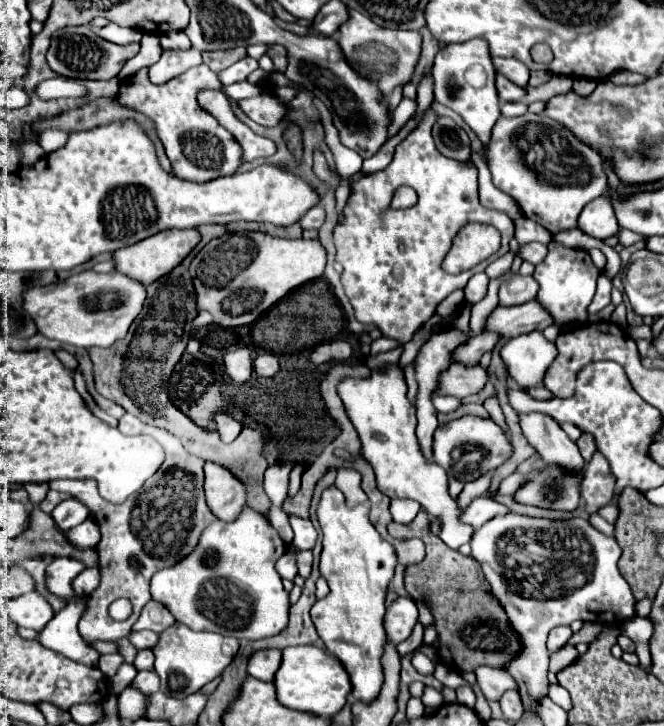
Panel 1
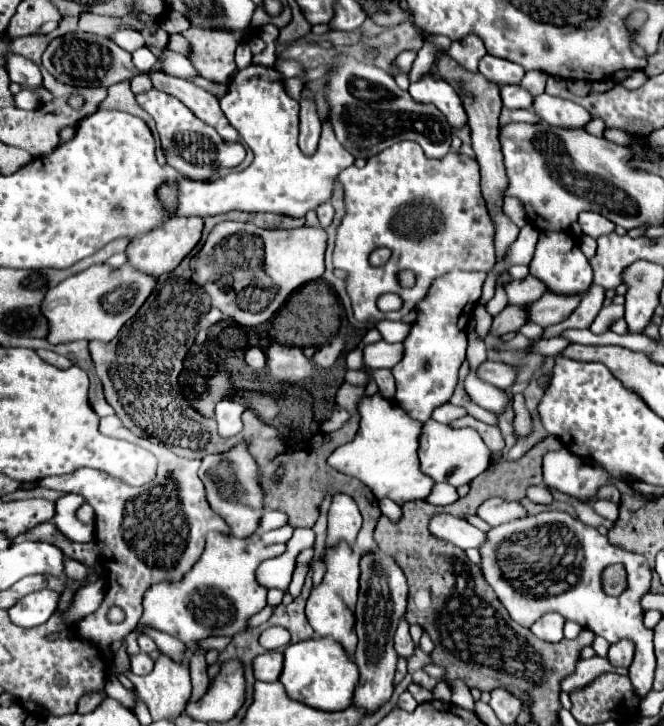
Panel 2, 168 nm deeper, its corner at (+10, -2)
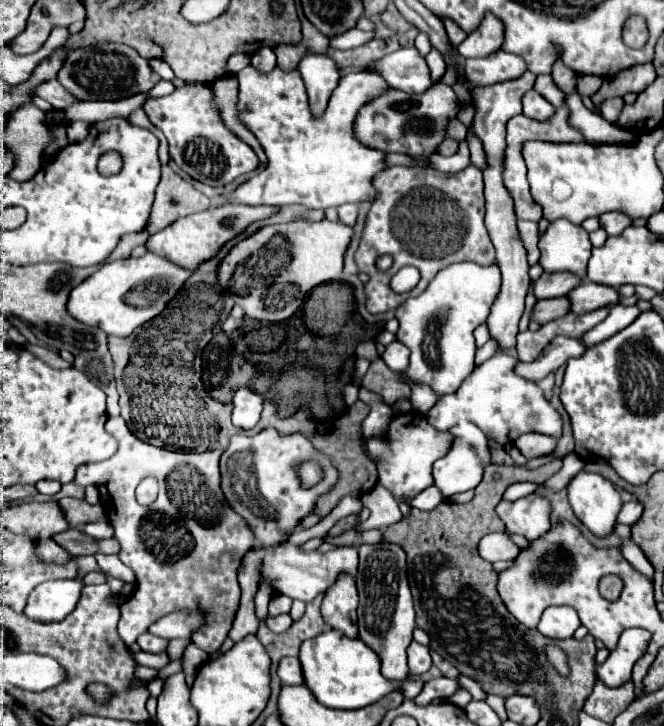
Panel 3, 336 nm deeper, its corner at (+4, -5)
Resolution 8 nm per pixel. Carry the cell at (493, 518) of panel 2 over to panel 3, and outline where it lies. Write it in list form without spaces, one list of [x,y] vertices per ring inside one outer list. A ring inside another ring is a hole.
[[[531,493],[513,503],[501,501],[497,513],[507,525],[507,531],[527,537],[529,541],[539,539],[551,529],[551,503],[547,497]]]

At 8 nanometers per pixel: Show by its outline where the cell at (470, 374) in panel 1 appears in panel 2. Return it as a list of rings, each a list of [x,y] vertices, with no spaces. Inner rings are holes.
[[[483,362],[477,370],[477,378],[481,378],[487,384],[493,384],[501,390],[509,388],[515,380],[515,370],[501,362]]]

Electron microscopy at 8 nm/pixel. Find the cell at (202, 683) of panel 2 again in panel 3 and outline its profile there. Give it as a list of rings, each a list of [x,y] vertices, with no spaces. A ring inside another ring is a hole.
[[[109,417],[105,423],[107,433],[111,433],[119,441],[119,449],[111,459],[87,463],[77,469],[75,483],[87,487],[95,485],[101,493],[101,503],[105,505],[105,513],[109,517],[109,523],[115,527],[115,539],[121,543],[119,559],[131,567],[137,575],[137,587],[131,599],[127,599],[121,605],[121,619],[119,619],[119,637],[133,645],[141,633],[149,629],[151,623],[155,623],[159,617],[173,613],[173,611],[185,611],[185,609],[203,609],[205,621],[203,627],[195,631],[193,643],[203,649],[205,653],[213,655],[221,647],[221,643],[227,639],[227,633],[233,625],[237,607],[239,607],[239,583],[237,583],[237,569],[241,565],[243,555],[255,545],[255,535],[247,527],[247,521],[235,513],[223,491],[221,491],[221,473],[219,473],[219,457],[223,449],[217,451],[205,451],[205,453],[181,453],[181,451],[167,451],[161,447],[147,445],[139,441],[133,433],[129,433],[123,417]],[[153,475],[161,489],[159,499],[151,507],[141,507],[135,501],[135,487],[145,479]],[[175,489],[185,491],[185,509],[173,499]]]

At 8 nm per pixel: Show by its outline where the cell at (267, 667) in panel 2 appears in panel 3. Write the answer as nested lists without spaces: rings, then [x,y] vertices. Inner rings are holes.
[[[283,657],[281,663],[279,663],[277,673],[279,673],[281,681],[287,683],[287,685],[303,685],[305,683],[299,657]]]

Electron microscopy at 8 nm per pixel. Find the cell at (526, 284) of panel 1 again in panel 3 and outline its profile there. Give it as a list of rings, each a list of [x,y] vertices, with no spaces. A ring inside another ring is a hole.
[[[543,273],[535,285],[533,291],[537,299],[547,299],[547,297],[561,297],[573,291],[577,285],[581,285],[583,279],[575,273]]]

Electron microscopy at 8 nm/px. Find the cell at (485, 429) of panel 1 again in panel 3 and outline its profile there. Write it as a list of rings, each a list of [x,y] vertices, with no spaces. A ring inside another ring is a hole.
[[[455,439],[455,447],[451,449],[451,453],[435,461],[433,465],[435,487],[441,491],[445,499],[449,499],[455,493],[475,489],[481,477],[483,467],[479,465],[479,459],[475,457],[471,445],[467,445],[463,439]]]

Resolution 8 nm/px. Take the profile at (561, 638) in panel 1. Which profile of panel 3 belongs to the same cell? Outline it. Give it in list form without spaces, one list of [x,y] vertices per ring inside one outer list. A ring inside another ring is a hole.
[[[547,607],[541,623],[539,623],[539,633],[543,633],[549,639],[567,639],[573,637],[575,629],[581,625],[577,611],[573,607]]]

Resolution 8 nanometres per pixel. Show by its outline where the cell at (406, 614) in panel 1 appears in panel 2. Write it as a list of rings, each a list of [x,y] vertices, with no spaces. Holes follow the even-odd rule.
[[[401,618],[399,626],[395,630],[395,650],[397,650],[397,654],[407,658],[413,654],[413,648],[415,648],[415,644],[411,642],[411,636],[409,636],[409,624],[405,618]]]

